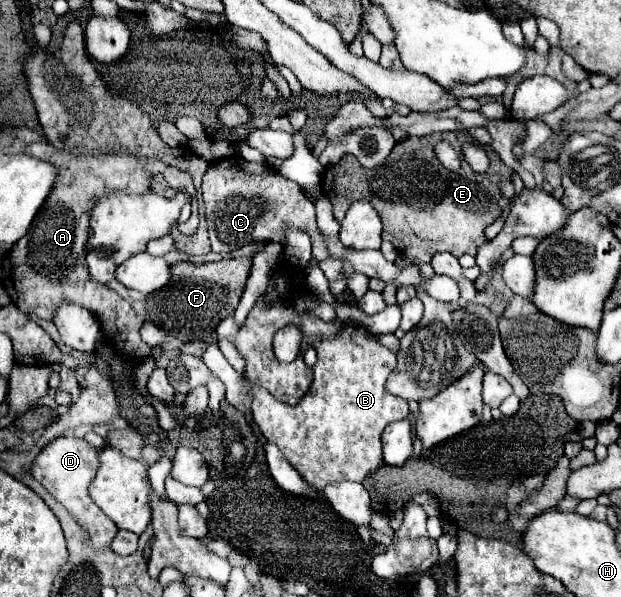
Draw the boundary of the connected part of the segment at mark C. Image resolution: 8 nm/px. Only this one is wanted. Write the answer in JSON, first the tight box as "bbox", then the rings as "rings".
{"bbox":[203,156,329,260],"rings":[[[229,156],[219,162],[213,162],[209,170],[203,176],[203,202],[205,202],[205,216],[207,216],[207,226],[209,226],[209,240],[213,252],[233,252],[245,244],[251,242],[279,242],[283,244],[283,222],[285,224],[295,224],[295,228],[303,228],[309,232],[311,242],[313,242],[313,258],[315,260],[325,260],[329,258],[325,238],[321,236],[317,224],[315,224],[315,208],[313,202],[309,202],[301,186],[279,176],[271,166],[267,164],[253,164],[243,160],[241,156]]]}

